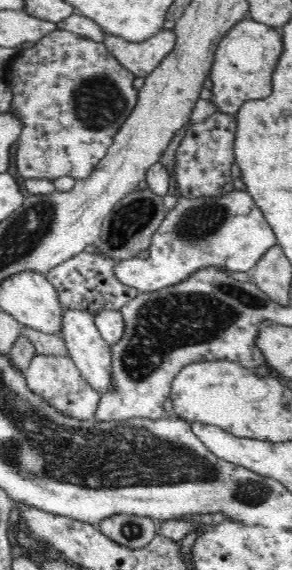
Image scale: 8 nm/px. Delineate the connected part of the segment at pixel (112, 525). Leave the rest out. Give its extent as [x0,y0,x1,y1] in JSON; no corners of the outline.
[97,514,158,547]

